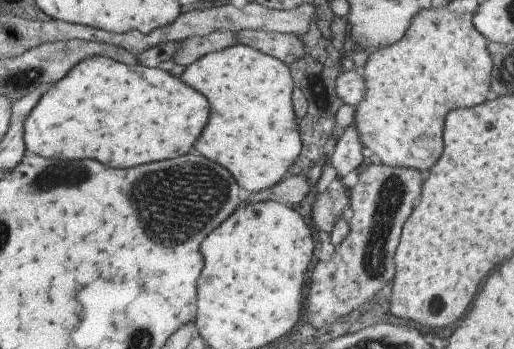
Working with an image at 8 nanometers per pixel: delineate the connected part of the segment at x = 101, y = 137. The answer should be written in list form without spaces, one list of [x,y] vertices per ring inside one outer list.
[[[95,55],[84,58],[77,64],[74,64],[63,77],[56,79],[51,86],[39,97],[39,100],[33,105],[29,114],[25,117],[23,123],[23,144],[26,151],[39,155],[44,159],[61,158],[61,160],[97,160],[109,168],[131,168],[133,164],[147,164],[147,162],[155,162],[155,160],[165,160],[165,158],[175,158],[181,154],[187,154],[191,144],[195,142],[195,138],[199,136],[203,124],[207,120],[209,114],[208,102],[195,90],[191,90],[189,86],[183,86],[177,77],[171,76],[167,71],[162,71],[156,67],[144,67],[143,65],[126,65],[117,62],[115,58],[110,59],[103,55]]]

